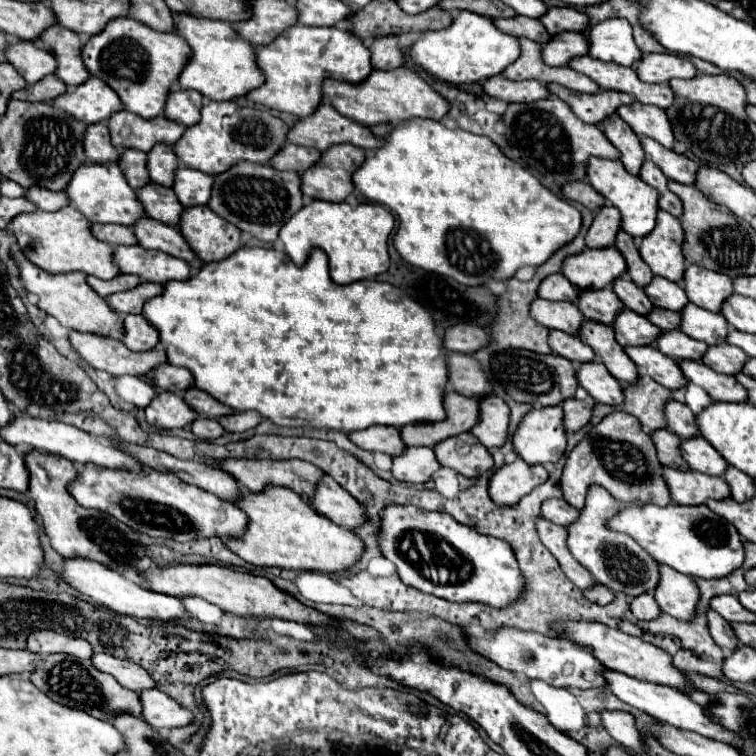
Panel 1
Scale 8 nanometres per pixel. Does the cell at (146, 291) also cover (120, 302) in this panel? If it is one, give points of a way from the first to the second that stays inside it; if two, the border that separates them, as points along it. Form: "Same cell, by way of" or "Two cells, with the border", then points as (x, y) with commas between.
Same cell, by way of (135, 299)

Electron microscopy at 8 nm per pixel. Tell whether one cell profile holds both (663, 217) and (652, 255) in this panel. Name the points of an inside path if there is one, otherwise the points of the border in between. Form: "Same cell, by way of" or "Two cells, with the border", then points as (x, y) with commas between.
Same cell, by way of (653, 238), (645, 255)

